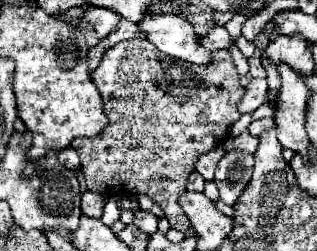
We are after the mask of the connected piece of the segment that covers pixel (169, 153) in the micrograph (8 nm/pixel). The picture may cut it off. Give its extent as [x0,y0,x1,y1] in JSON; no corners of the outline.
[70,38,244,232]

